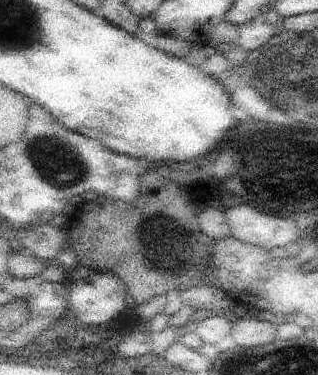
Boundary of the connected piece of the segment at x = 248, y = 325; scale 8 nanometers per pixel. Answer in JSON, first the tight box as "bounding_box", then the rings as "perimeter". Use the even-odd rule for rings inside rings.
{"bounding_box":[229,317,278,347],"perimeter":[[[244,317],[233,323],[229,342],[242,347],[258,347],[276,338],[278,338],[276,325],[253,317]]]}

